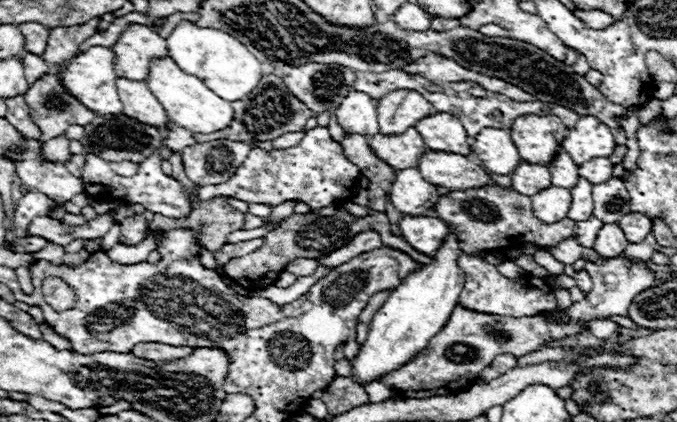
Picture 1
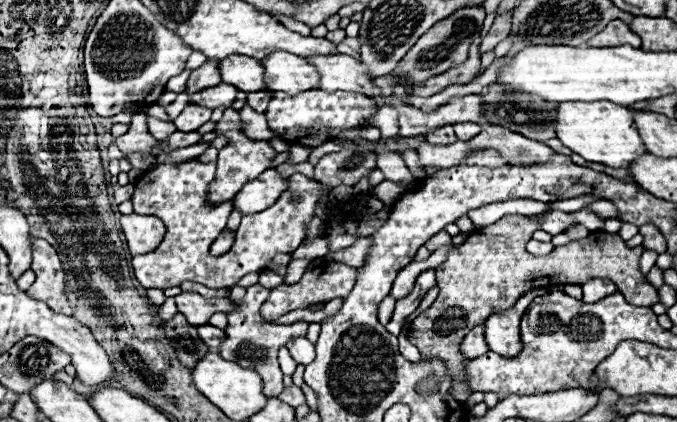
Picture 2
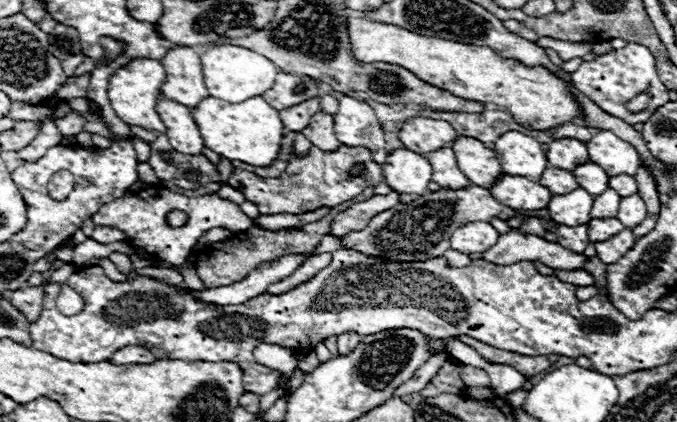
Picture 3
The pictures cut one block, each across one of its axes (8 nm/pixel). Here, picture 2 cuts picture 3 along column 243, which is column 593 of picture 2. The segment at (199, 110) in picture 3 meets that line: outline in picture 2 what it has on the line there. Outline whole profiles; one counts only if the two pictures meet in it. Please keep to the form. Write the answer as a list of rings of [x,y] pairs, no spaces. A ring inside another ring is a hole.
[[[562,102],[556,108],[556,138],[570,148],[574,154],[580,154],[588,162],[600,162],[610,168],[628,168],[628,162],[636,158],[636,154],[644,154],[646,146],[638,136],[634,126],[632,112],[624,106],[616,106],[612,102]]]

